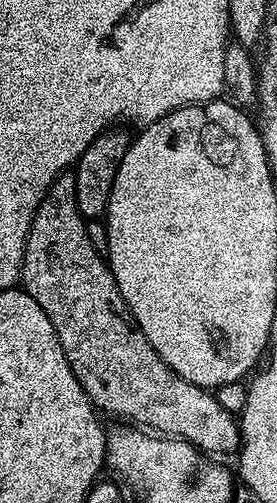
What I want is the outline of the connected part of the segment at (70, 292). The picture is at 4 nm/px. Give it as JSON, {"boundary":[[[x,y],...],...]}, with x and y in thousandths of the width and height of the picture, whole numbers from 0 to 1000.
{"boundary":[[[224,340],[170,376],[119,425],[112,455],[90,473],[69,557],[83,577],[126,590],[126,598],[141,598],[141,614],[155,614],[184,646],[199,646],[213,686],[227,686],[227,702],[285,765],[354,819],[383,817],[386,823],[412,825],[422,837],[462,835],[498,853],[534,853],[585,869],[657,873],[729,901],[758,897],[769,903],[758,907],[769,909],[838,907],[870,885],[859,827],[819,821],[819,813],[791,805],[765,775],[646,750],[646,742],[632,742],[581,716],[545,678],[531,678],[523,664],[498,654],[487,630],[444,598],[383,509],[347,501],[343,489],[329,487],[329,473],[314,471],[310,441],[271,400],[264,340]]]}

